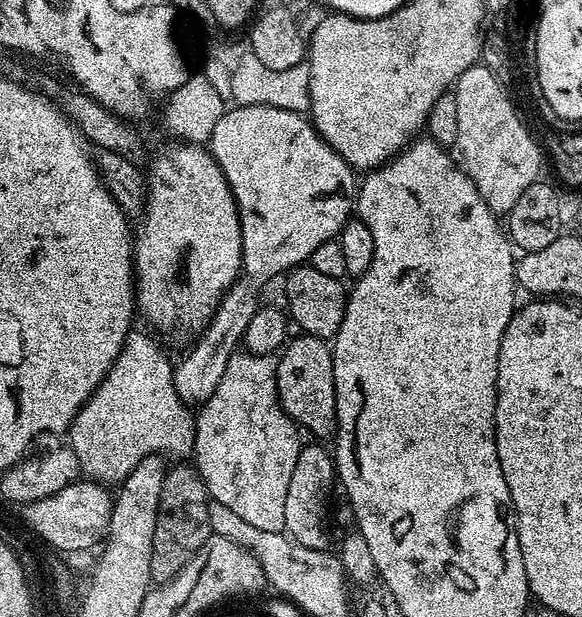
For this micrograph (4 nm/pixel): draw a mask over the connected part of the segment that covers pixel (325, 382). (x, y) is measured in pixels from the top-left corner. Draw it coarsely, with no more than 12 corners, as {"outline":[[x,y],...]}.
{"outline":[[302,333],[277,362],[278,400],[301,428],[338,427],[331,346]]}

